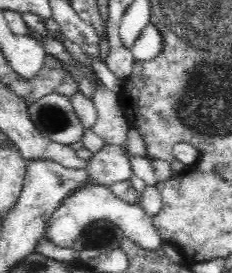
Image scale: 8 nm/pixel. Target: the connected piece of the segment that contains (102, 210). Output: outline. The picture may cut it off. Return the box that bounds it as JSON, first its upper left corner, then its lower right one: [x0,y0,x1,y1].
[45,181,164,250]

